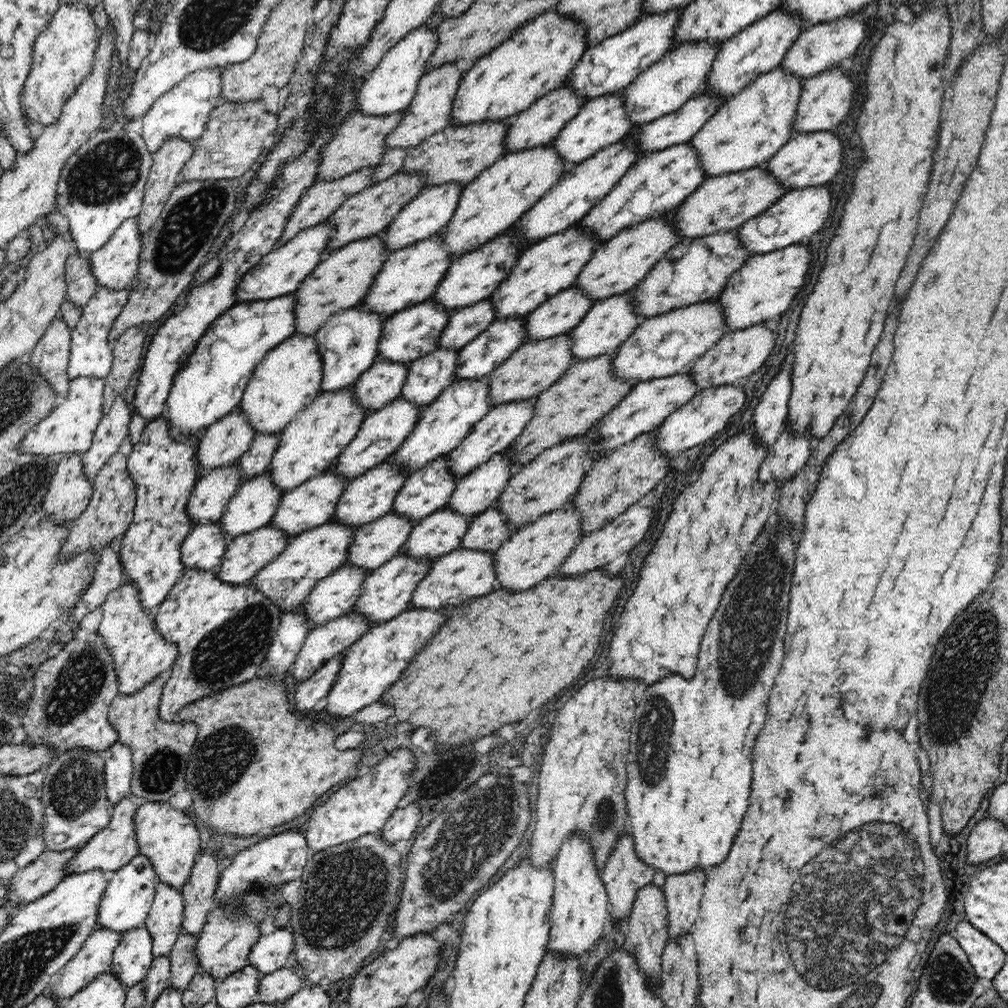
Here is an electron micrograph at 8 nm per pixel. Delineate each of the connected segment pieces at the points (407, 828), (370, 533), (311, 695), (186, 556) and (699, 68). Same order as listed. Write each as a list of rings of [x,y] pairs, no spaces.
[[[410,802],[404,807],[398,807],[386,821],[381,834],[391,844],[401,840],[409,841],[416,828],[420,826],[422,816],[424,816],[424,808],[418,802]]]
[[[398,511],[356,527],[356,540],[348,550],[348,563],[373,571],[396,556],[416,524],[414,517],[400,515]]]
[[[345,650],[339,652],[338,656],[325,661],[312,676],[309,676],[298,685],[295,699],[300,713],[308,714],[308,711],[314,710],[323,704],[328,692],[332,690],[336,678],[338,678],[344,654]]]
[[[220,521],[198,523],[182,546],[182,561],[186,568],[216,569],[226,554],[231,536],[222,529]]]
[[[687,40],[670,48],[667,53],[643,70],[623,91],[624,103],[634,125],[649,123],[682,108],[704,89],[704,82],[712,72],[712,64],[720,52],[720,41]]]

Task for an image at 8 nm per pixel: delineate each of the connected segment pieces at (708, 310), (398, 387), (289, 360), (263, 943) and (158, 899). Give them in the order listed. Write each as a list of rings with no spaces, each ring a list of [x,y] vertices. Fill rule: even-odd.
[[[717,297],[644,318],[616,350],[615,374],[619,378],[633,380],[633,383],[682,374],[713,344],[722,340],[727,329],[724,305]]]
[[[380,359],[360,376],[355,384],[356,399],[368,413],[382,408],[401,396],[409,376],[410,365],[406,361]]]
[[[294,333],[259,362],[245,389],[240,407],[258,434],[279,434],[321,394],[325,372],[323,357],[314,334]]]
[[[290,926],[278,927],[271,934],[260,936],[250,952],[250,963],[264,975],[280,970],[289,963],[294,946],[296,939]]]
[[[160,882],[156,887],[154,905],[150,910],[146,927],[152,933],[152,953],[166,955],[183,932],[185,899],[182,887]]]

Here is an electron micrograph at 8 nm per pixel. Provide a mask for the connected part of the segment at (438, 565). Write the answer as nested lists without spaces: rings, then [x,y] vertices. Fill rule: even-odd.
[[[459,546],[456,550],[447,552],[434,560],[428,576],[420,580],[420,584],[415,588],[410,606],[452,609],[467,598],[493,591],[497,585],[496,552]]]

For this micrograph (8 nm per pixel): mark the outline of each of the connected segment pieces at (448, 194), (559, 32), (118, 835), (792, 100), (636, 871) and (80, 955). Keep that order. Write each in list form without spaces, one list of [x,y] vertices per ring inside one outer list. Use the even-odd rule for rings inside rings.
[[[456,181],[426,185],[410,204],[406,204],[398,212],[397,216],[392,220],[392,224],[383,231],[384,239],[386,239],[386,245],[390,247],[390,252],[404,248],[409,244],[426,240],[442,232],[446,224],[452,220],[454,212],[458,210],[464,188],[465,185]]]
[[[555,9],[544,12],[465,71],[454,98],[452,124],[508,119],[526,110],[547,92],[564,85],[589,47],[584,22]]]
[[[130,797],[121,798],[114,808],[110,824],[97,832],[96,835],[84,845],[76,859],[71,863],[71,870],[69,874],[80,874],[80,872],[88,872],[94,868],[102,868],[105,873],[110,874],[122,868],[130,862],[134,856],[141,852],[139,841],[136,834],[136,823],[134,823],[134,816],[136,810],[140,808],[138,802],[130,799]]]
[[[778,65],[768,72],[759,74],[740,92],[726,98],[724,104],[720,106],[720,110],[690,140],[692,145],[696,147],[700,159],[703,160],[704,169],[708,174],[707,177],[765,166],[778,150],[784,148],[784,145],[795,133],[794,118],[796,118],[796,112],[798,112],[804,80],[804,77],[790,73],[788,69]]]
[[[623,835],[618,840],[616,849],[610,853],[607,868],[601,872],[600,877],[604,883],[609,903],[608,927],[618,926],[626,927],[626,922],[632,914],[632,906],[635,905],[637,895],[644,886],[650,886],[654,880],[654,869],[644,865],[638,860],[636,849],[634,849],[633,836]]]
[[[95,927],[82,948],[66,964],[60,984],[52,988],[52,995],[58,1000],[74,996],[86,984],[111,970],[112,956],[124,931],[108,927]]]

